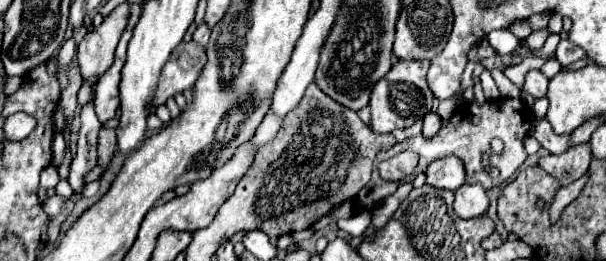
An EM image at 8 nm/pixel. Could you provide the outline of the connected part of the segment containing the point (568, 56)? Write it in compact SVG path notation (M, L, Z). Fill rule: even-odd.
M562 39L560 41L560 45L556 49L556 59L558 59L558 63L562 67L566 67L566 65L570 65L570 63L582 59L582 57L586 57L584 51L580 51L580 47L576 47L570 39Z

